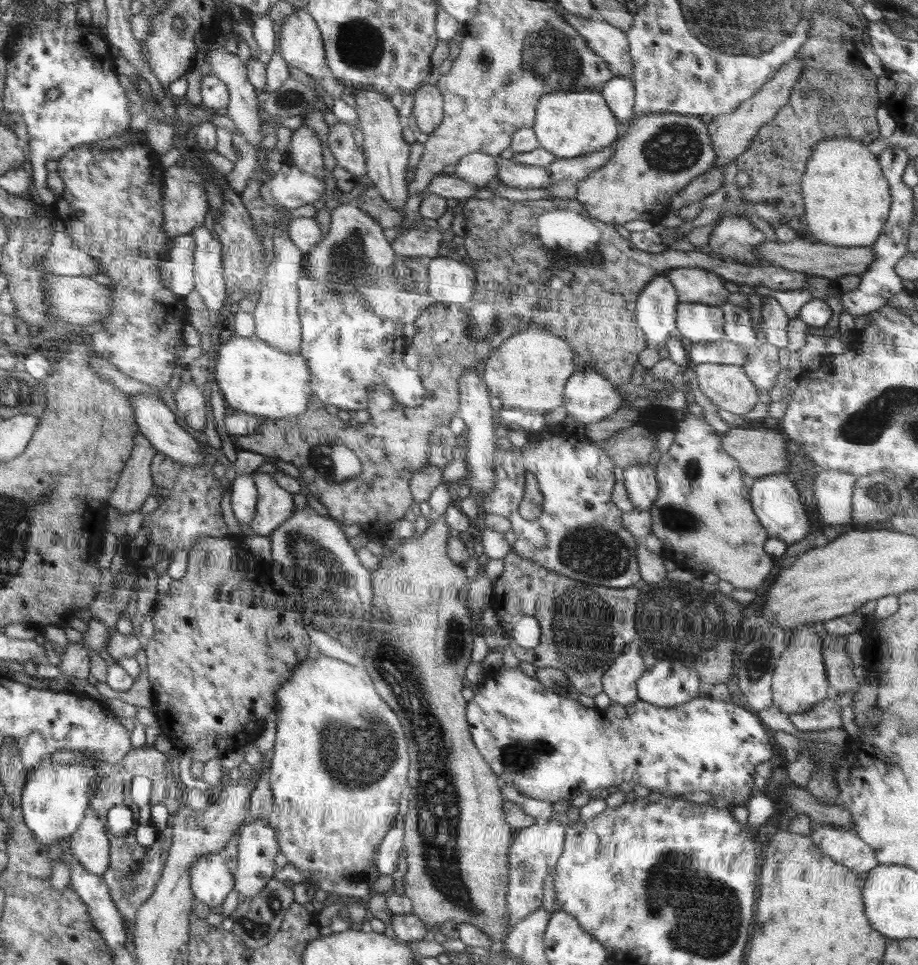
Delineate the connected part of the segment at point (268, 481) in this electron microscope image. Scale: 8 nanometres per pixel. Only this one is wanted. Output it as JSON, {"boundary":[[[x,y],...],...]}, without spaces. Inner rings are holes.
{"boundary":[[[254,471],[251,476],[257,486],[257,506],[254,520],[249,524],[250,530],[258,536],[269,536],[292,518],[296,509],[293,494],[285,487],[278,486],[270,472]]]}

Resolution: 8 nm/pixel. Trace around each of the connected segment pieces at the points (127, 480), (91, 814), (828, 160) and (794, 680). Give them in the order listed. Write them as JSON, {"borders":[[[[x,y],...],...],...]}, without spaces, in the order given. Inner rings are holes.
{"borders":[[[[138,431],[136,448],[107,502],[120,514],[138,511],[152,490],[156,488],[152,475],[152,460],[156,453],[153,443]]],[[[92,808],[85,810],[85,818],[70,837],[72,856],[86,872],[100,876],[109,869],[110,843],[106,827]]],[[[832,137],[813,146],[801,178],[803,224],[820,243],[871,247],[881,235],[891,207],[889,184],[868,146],[846,137]]],[[[813,624],[795,630],[788,638],[788,648],[780,653],[776,661],[771,678],[772,698],[777,707],[786,714],[810,710],[817,702],[834,696],[827,679],[818,627]]]]}

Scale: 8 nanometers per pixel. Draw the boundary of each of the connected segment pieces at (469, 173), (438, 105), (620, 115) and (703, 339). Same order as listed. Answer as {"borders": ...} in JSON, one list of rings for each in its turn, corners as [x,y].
{"borders":[[[[482,151],[468,154],[455,164],[455,175],[477,186],[484,187],[494,183],[497,176],[497,158],[498,155],[492,156]]],[[[427,81],[415,92],[411,115],[414,116],[418,128],[428,135],[442,122],[443,119],[443,96],[437,85],[430,85]]],[[[613,76],[600,93],[619,122],[618,126],[631,120],[635,103],[635,86],[632,78]]],[[[702,303],[679,304],[675,327],[685,343],[711,343],[726,339],[724,313],[720,306]]]]}

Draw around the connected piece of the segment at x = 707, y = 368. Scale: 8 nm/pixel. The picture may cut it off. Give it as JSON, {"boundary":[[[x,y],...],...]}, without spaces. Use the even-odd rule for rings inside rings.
{"boundary":[[[737,364],[691,365],[698,376],[698,387],[719,411],[746,414],[758,404],[760,391]]]}

